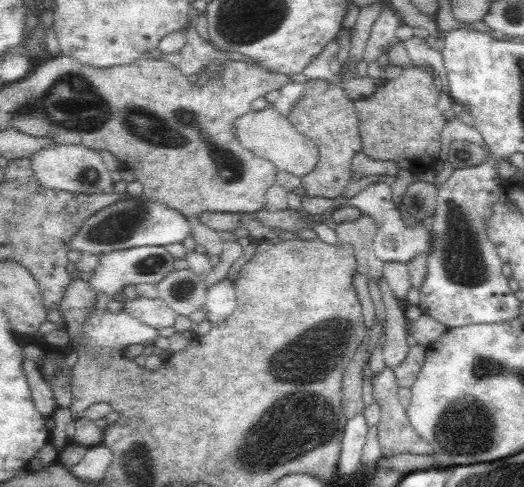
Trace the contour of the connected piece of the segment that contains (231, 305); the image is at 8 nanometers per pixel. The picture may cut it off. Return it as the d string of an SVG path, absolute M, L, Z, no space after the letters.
M225 278L213 284L206 290L206 302L204 303L204 313L209 323L215 325L229 317L235 311L236 291L234 283Z

